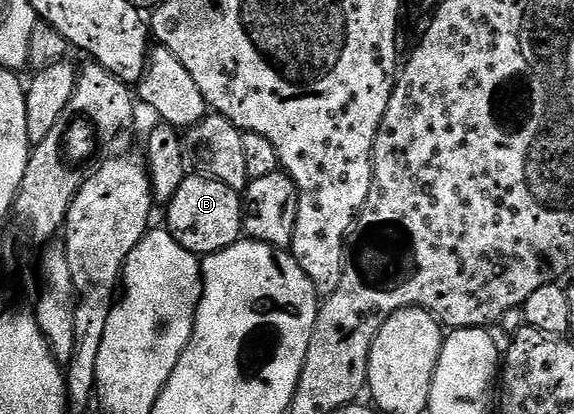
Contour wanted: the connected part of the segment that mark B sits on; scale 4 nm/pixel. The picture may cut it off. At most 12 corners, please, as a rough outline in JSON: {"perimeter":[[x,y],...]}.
{"perimeter":[[187,175],[165,227],[200,258],[244,235],[240,193]]}

